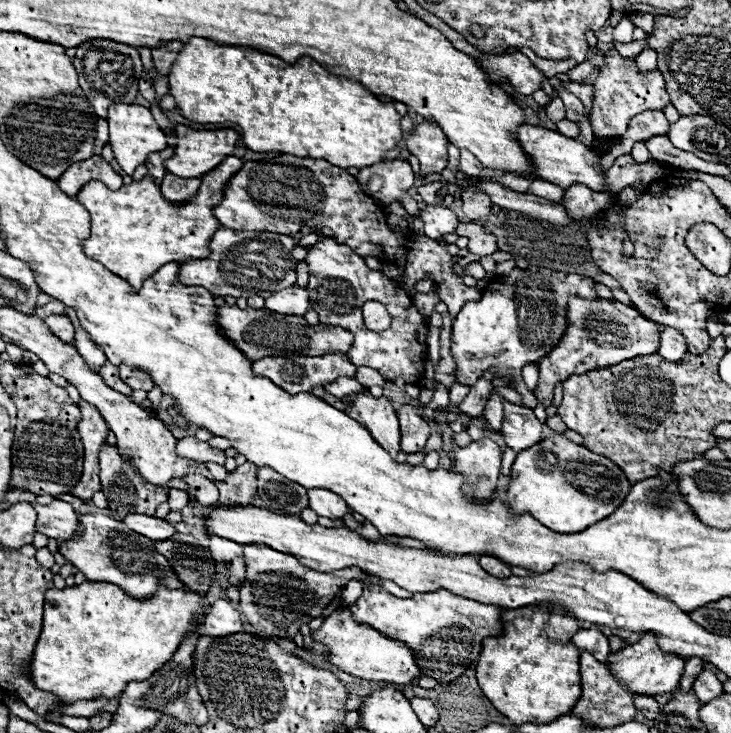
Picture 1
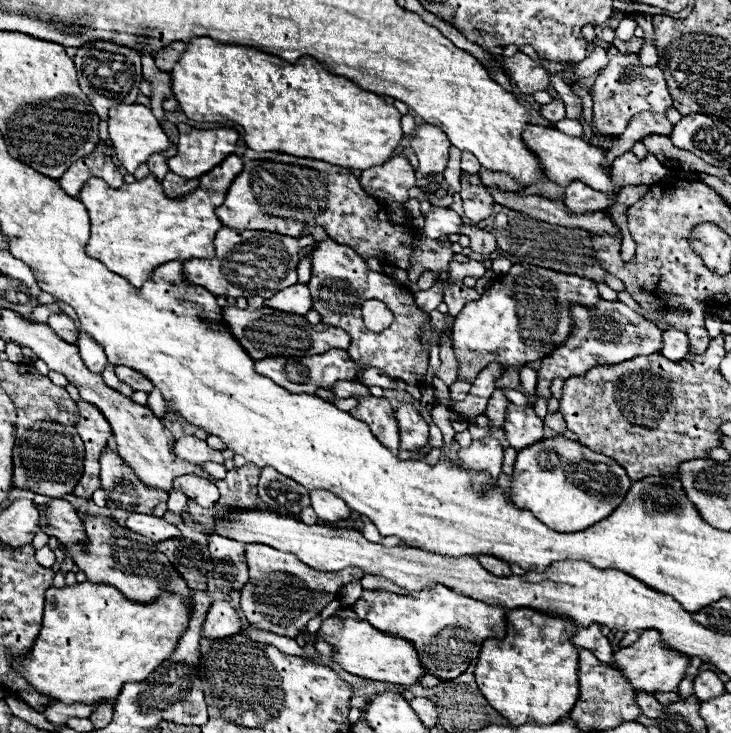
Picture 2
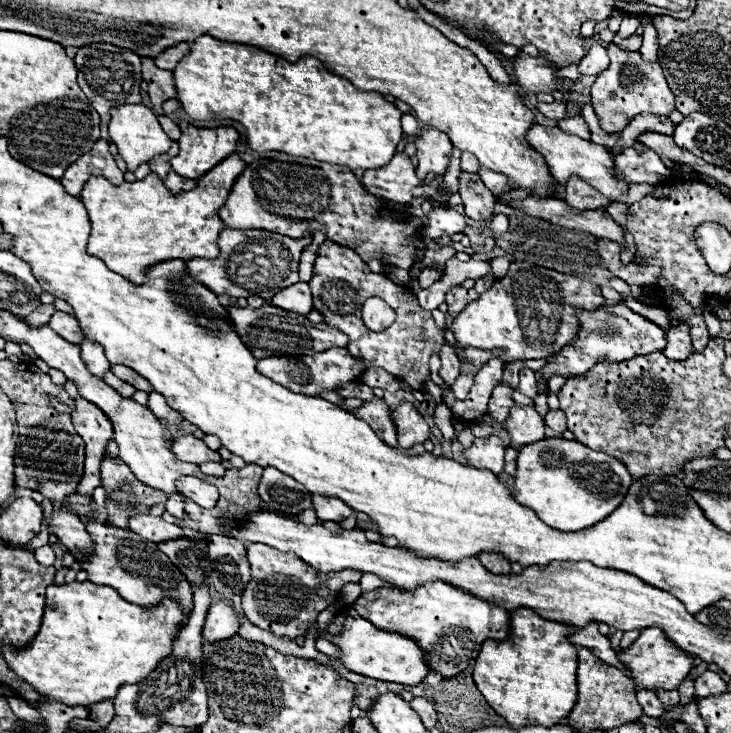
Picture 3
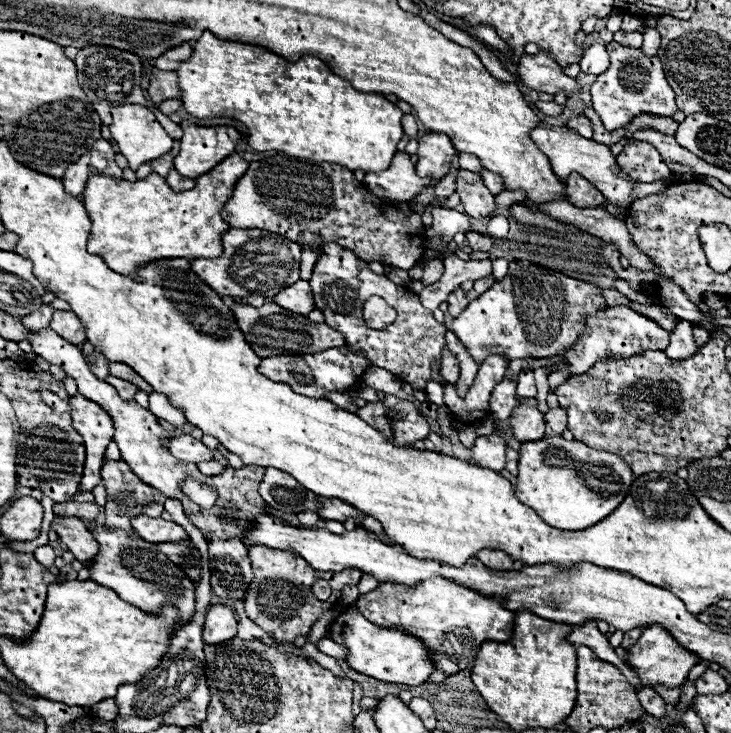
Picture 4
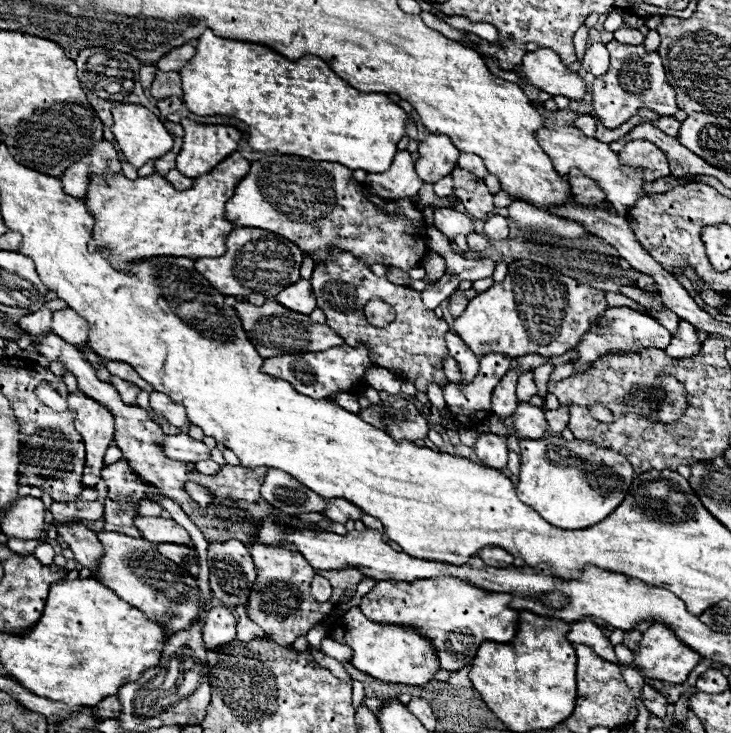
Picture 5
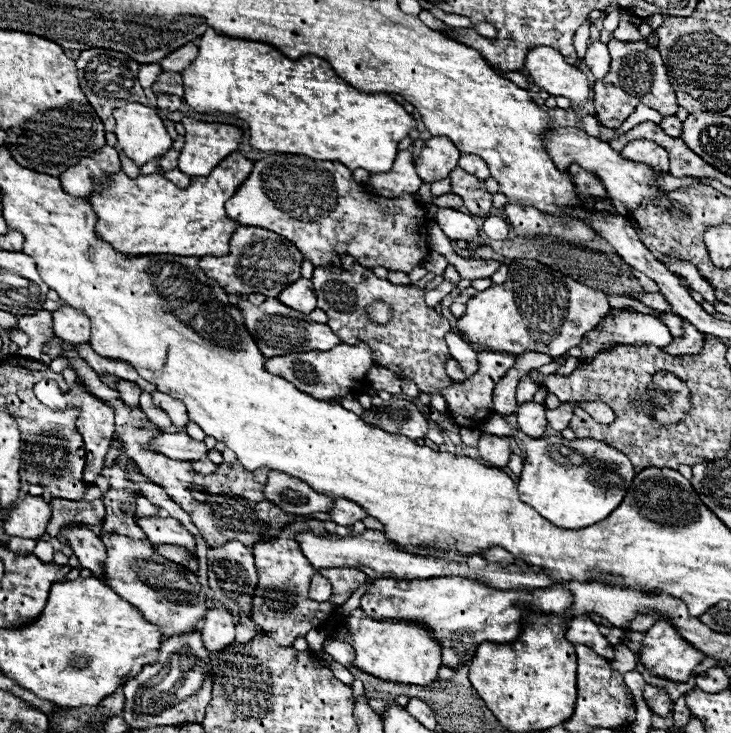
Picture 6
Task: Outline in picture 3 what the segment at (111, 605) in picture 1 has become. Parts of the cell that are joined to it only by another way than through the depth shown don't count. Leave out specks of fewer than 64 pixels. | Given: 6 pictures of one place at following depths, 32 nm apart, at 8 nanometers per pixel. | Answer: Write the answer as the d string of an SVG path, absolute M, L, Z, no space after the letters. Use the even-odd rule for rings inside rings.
M72 582L64 586L50 586L46 590L46 607L40 632L30 646L16 652L10 646L4 646L4 658L22 680L26 680L38 694L44 694L48 700L58 700L62 704L74 706L92 706L96 702L116 698L118 688L130 682L140 682L158 664L170 656L172 644L178 638L178 632L186 626L188 616L180 608L176 598L164 598L154 608L142 608L138 604L126 602L114 588L94 584L94 582Z

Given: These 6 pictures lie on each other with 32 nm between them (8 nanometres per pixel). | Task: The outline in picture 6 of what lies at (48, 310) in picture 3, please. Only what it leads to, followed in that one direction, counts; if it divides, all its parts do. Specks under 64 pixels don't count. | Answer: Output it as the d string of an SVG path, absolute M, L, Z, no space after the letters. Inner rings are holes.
M38 310L32 316L22 316L18 320L18 328L28 334L30 344L26 348L20 348L20 356L40 360L40 348L48 340L48 326L52 324L52 312Z

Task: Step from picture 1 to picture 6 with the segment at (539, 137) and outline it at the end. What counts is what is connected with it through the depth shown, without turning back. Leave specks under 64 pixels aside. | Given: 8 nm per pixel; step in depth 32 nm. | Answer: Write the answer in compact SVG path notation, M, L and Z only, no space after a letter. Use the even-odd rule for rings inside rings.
M556 126L552 130L546 130L546 134L542 134L542 138L544 138L546 152L550 154L550 158L558 166L558 170L564 170L566 172L572 164L578 164L586 172L590 172L596 178L600 178L600 182L606 188L608 198L612 200L616 212L622 214L622 216L628 216L630 210L634 210L634 206L638 206L644 198L656 200L662 194L666 194L666 192L656 190L656 184L658 184L658 178L660 176L656 176L654 170L650 170L644 164L626 162L620 156L620 152L616 152L616 150L610 148L608 142L602 142L598 138L592 138L592 136L586 136L578 128L562 128L562 126Z

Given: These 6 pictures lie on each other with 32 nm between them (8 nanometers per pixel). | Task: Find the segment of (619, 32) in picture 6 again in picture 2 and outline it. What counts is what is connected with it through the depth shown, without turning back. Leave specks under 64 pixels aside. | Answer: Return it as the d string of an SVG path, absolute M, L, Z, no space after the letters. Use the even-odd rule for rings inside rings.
M632 38L632 40L628 40L628 42L622 42L622 40L614 40L612 42L614 46L618 46L618 50L622 52L622 54L638 54L640 52L640 38Z

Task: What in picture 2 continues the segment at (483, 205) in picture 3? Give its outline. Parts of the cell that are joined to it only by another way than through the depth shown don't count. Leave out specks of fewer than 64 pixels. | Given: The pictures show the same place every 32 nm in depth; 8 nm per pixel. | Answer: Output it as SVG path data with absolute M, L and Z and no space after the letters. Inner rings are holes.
M462 174L460 182L462 182L460 196L462 196L462 202L464 202L464 214L466 214L466 218L470 218L474 222L486 220L492 214L494 202L492 202L488 190L482 186L480 176Z

